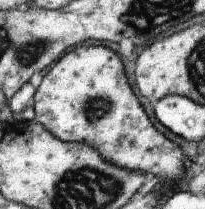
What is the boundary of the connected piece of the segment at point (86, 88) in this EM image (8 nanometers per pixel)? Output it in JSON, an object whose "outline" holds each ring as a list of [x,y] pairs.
{"outline":[[[99,44],[77,46],[67,52],[45,74],[31,100],[35,114],[33,122],[41,124],[58,140],[95,148],[105,161],[130,171],[140,171],[148,178],[159,176],[161,183],[173,189],[177,181],[188,180],[189,170],[181,161],[184,153],[151,124],[129,85],[119,57],[111,48]]]}

